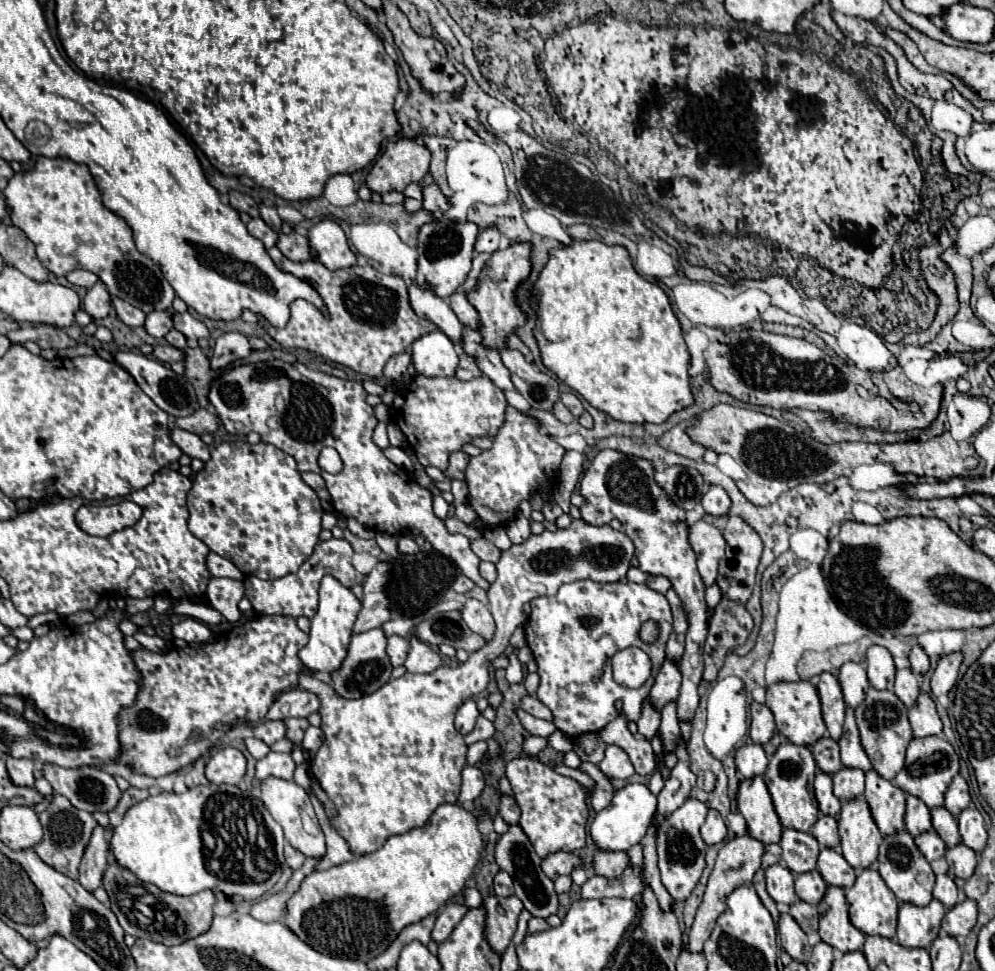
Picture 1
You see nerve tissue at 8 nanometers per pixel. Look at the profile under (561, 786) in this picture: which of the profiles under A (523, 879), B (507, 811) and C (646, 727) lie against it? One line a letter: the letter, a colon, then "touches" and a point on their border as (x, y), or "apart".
A: touches (529, 841)
B: touches (518, 806)
C: apart

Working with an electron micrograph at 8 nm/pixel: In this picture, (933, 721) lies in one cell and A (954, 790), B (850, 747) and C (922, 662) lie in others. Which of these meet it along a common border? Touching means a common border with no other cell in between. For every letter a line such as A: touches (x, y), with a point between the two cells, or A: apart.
A: apart
B: apart
C: apart

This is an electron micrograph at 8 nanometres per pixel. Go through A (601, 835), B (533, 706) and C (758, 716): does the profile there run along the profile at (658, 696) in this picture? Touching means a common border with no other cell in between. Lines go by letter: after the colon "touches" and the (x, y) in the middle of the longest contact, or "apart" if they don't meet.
A: apart
B: apart
C: apart

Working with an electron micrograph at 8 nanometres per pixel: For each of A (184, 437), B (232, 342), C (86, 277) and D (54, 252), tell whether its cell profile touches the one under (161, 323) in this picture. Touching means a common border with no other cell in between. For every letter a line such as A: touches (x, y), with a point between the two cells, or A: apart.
A: apart
B: apart
C: apart
D: touches (158, 310)

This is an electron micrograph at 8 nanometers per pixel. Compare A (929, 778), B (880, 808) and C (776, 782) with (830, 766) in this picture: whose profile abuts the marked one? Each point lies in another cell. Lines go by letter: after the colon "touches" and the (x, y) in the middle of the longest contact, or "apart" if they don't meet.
A: apart
B: apart
C: touches (813, 757)

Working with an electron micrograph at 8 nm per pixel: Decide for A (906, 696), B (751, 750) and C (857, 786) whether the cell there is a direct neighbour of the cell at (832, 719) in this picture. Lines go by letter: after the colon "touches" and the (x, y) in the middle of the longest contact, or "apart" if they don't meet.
A: apart
B: apart
C: apart

